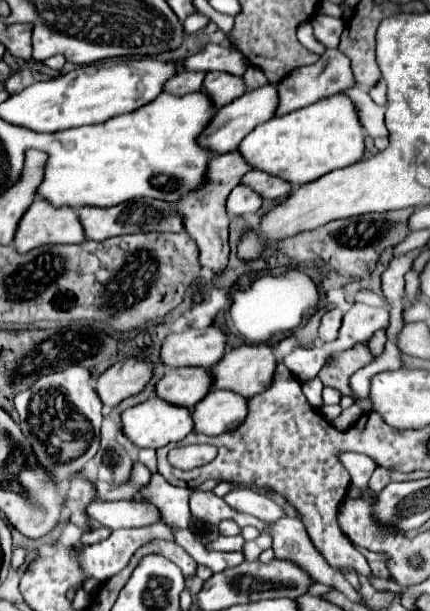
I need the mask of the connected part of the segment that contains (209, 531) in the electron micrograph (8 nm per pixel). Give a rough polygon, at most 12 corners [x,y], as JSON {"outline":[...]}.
{"outline":[[197,517],[189,521],[189,529],[203,545],[219,537],[215,525]]}

